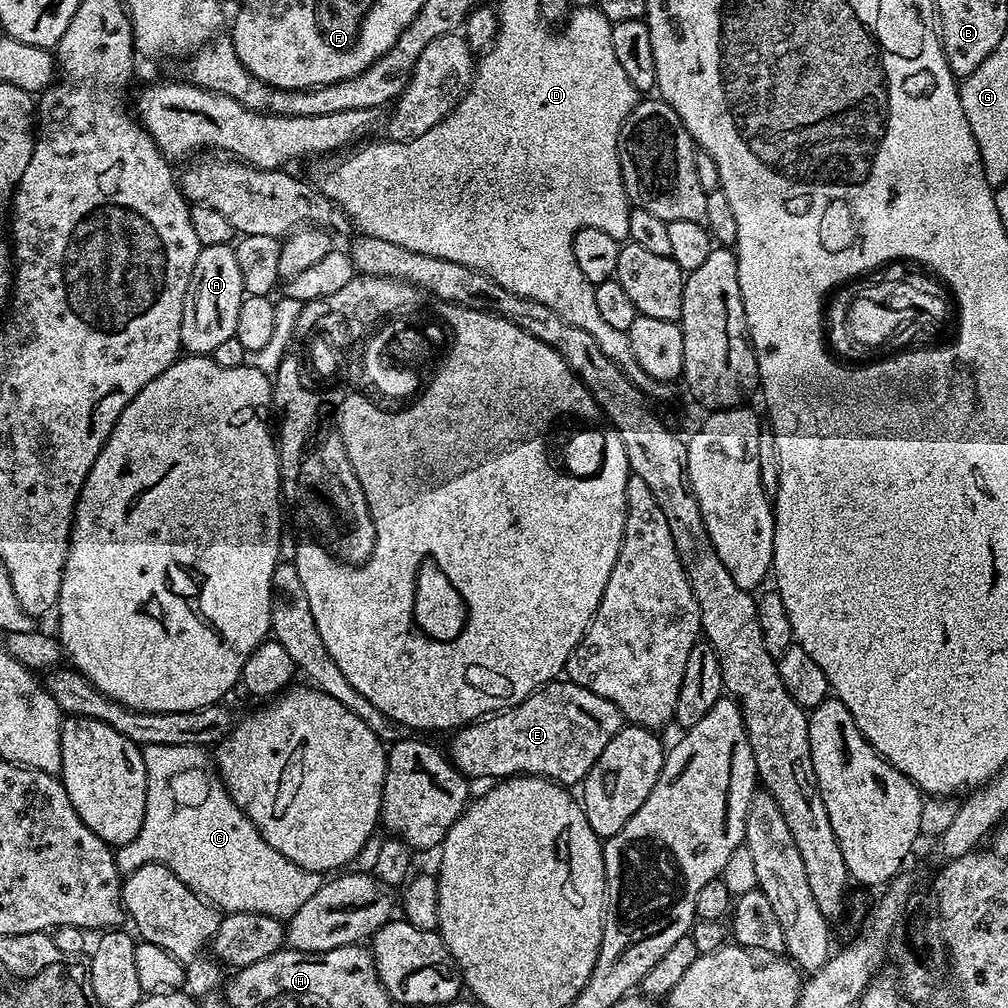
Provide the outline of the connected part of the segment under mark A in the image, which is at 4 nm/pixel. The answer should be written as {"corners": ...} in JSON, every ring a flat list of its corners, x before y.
{"corners":[[232,244,201,247,190,286,184,295,180,347,188,354,211,354,214,346,236,335,238,310,245,298,242,272]]}

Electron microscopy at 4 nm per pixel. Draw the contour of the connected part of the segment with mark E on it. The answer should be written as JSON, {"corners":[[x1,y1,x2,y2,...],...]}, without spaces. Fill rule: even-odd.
{"corners":[[557,678,531,692,522,702,464,725,453,735,456,737,446,752,453,766,468,778,543,776,555,783,573,786,583,781,594,762,598,762,598,754,606,750,610,738,625,724,614,702,567,678]]}

